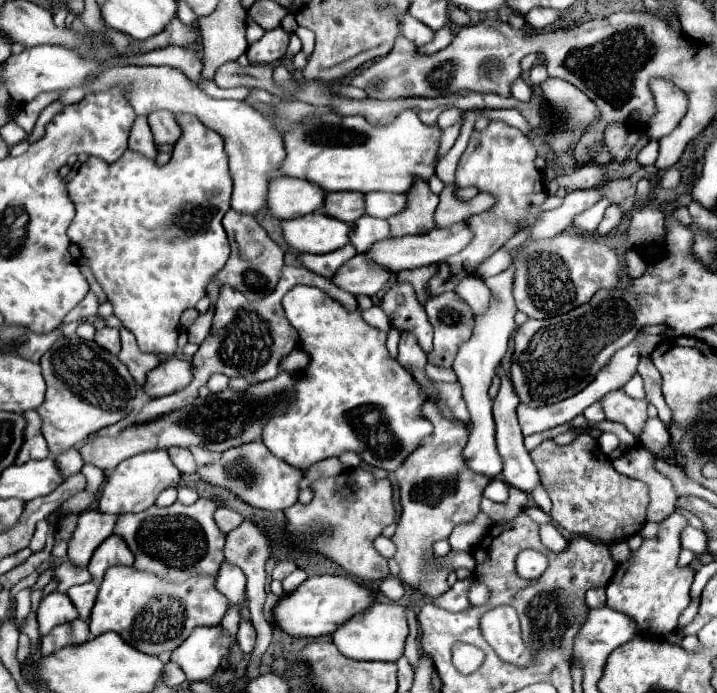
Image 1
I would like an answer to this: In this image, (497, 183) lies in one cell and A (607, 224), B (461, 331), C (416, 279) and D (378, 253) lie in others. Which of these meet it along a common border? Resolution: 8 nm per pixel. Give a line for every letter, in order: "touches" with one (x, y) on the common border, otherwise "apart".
A: apart
B: touches (436, 295)
C: touches (426, 281)
D: touches (463, 248)

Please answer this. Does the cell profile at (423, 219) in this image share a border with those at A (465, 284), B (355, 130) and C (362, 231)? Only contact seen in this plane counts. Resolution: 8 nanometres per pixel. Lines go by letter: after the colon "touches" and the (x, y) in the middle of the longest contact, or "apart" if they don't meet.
A: apart
B: touches (413, 182)
C: touches (389, 227)

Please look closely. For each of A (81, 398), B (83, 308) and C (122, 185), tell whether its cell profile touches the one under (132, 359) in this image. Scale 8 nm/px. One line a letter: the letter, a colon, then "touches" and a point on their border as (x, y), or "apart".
A: touches (128, 370)
B: apart
C: touches (136, 342)

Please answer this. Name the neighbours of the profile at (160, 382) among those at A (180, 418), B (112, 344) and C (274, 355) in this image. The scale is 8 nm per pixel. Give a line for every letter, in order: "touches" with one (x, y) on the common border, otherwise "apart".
A: apart
B: apart
C: touches (175, 391)

